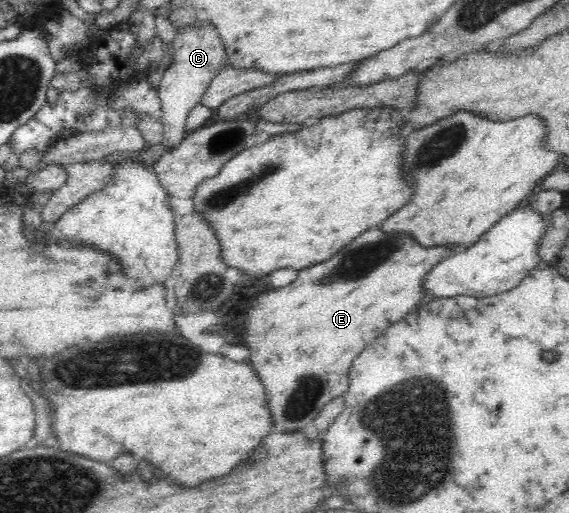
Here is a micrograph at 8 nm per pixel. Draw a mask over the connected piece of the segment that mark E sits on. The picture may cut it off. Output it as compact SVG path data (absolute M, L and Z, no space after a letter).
M379 226L369 228L357 240L347 244L339 254L323 264L315 264L299 271L299 278L279 290L259 296L257 304L249 310L241 341L253 352L251 364L255 366L273 414L273 430L305 430L328 403L342 398L350 385L351 362L367 348L371 340L384 334L391 324L403 320L419 306L426 296L423 287L431 269L451 255L453 246L422 247L405 233L389 234Z

